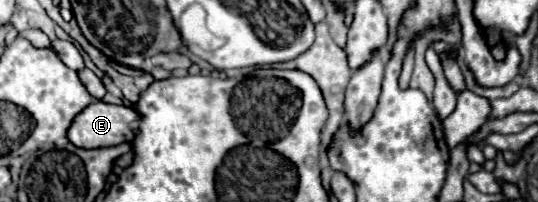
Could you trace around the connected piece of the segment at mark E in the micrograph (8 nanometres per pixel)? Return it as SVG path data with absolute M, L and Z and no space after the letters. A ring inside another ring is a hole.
M94 101L84 107L76 119L72 119L72 127L68 127L68 139L82 149L128 143L134 139L132 123L138 119L140 115L132 107Z

